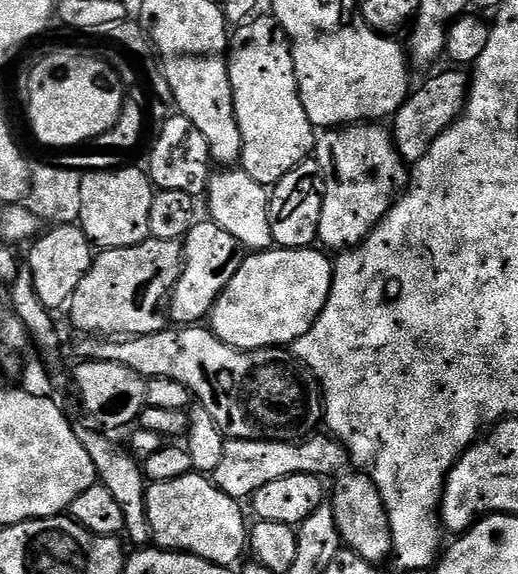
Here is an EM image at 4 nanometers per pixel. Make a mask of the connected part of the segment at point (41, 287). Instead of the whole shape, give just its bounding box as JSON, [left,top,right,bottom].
[26,223,94,310]

